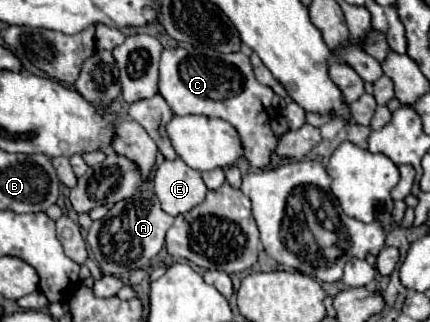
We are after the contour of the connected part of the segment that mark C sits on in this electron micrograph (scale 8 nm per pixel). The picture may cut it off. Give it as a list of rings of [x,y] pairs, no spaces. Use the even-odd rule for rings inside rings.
[[[166,48],[160,58],[160,94],[178,116],[202,114],[230,122],[242,142],[244,158],[252,168],[266,168],[278,146],[278,138],[270,128],[270,108],[274,92],[262,86],[252,72],[248,54],[220,54],[208,50],[208,56],[186,48]]]

